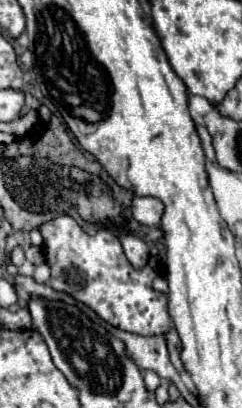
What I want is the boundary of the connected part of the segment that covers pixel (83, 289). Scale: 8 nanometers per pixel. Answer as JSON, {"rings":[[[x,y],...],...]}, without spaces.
{"rings":[[[62,215],[62,217],[56,217],[48,223],[44,223],[44,227],[40,227],[40,233],[44,237],[46,261],[52,267],[50,285],[56,291],[70,293],[72,297],[76,297],[78,301],[82,301],[90,309],[94,309],[112,327],[118,327],[122,331],[130,331],[130,333],[138,333],[138,335],[166,335],[170,331],[170,315],[166,309],[168,297],[164,293],[156,293],[152,289],[152,279],[158,275],[158,261],[154,257],[142,269],[134,269],[122,251],[120,239],[114,233],[100,229],[96,235],[88,235],[70,215]]]}

